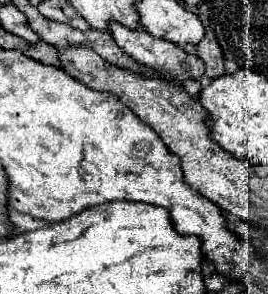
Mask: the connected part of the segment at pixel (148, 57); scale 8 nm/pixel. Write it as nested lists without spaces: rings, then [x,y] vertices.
[[[118,22],[108,24],[114,42],[136,62],[146,64],[150,68],[158,68],[162,74],[172,74],[174,78],[200,78],[204,74],[202,60],[194,54],[184,52],[180,46],[150,36],[146,30],[126,28]]]

